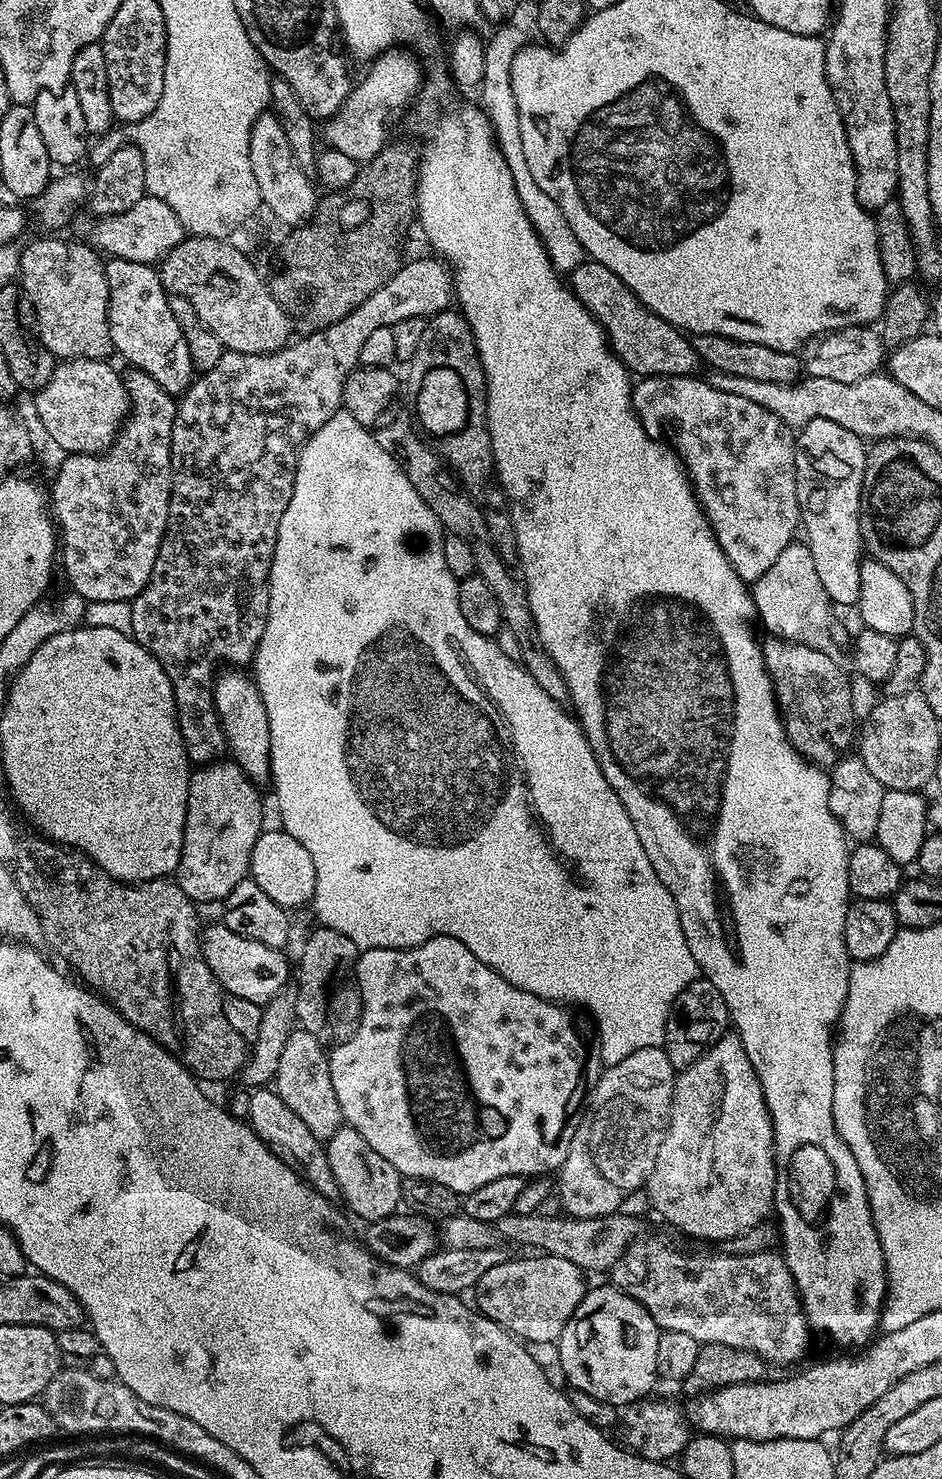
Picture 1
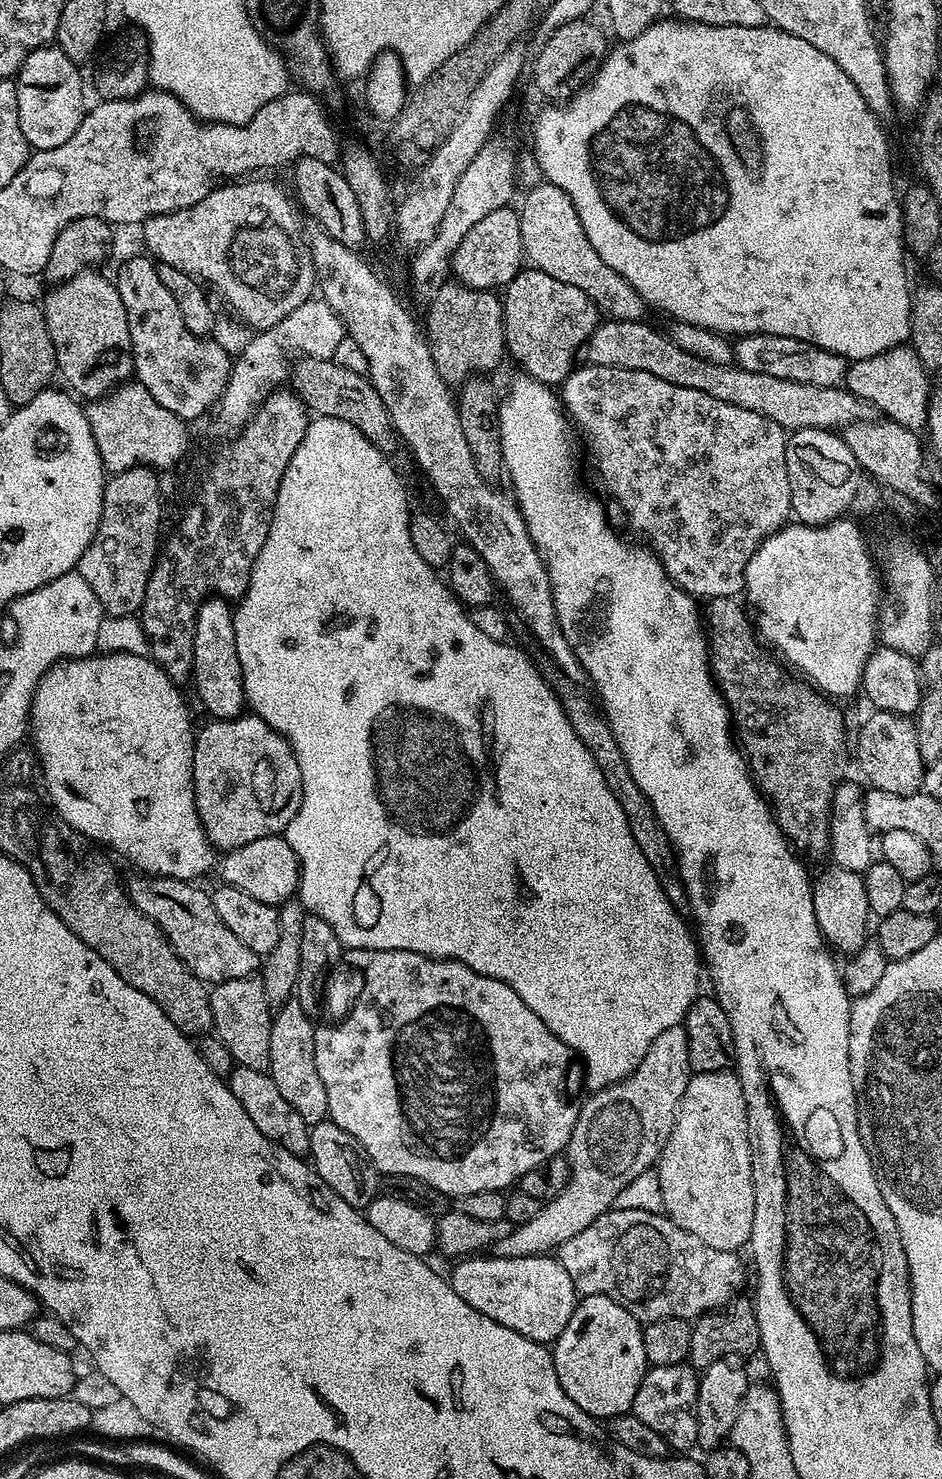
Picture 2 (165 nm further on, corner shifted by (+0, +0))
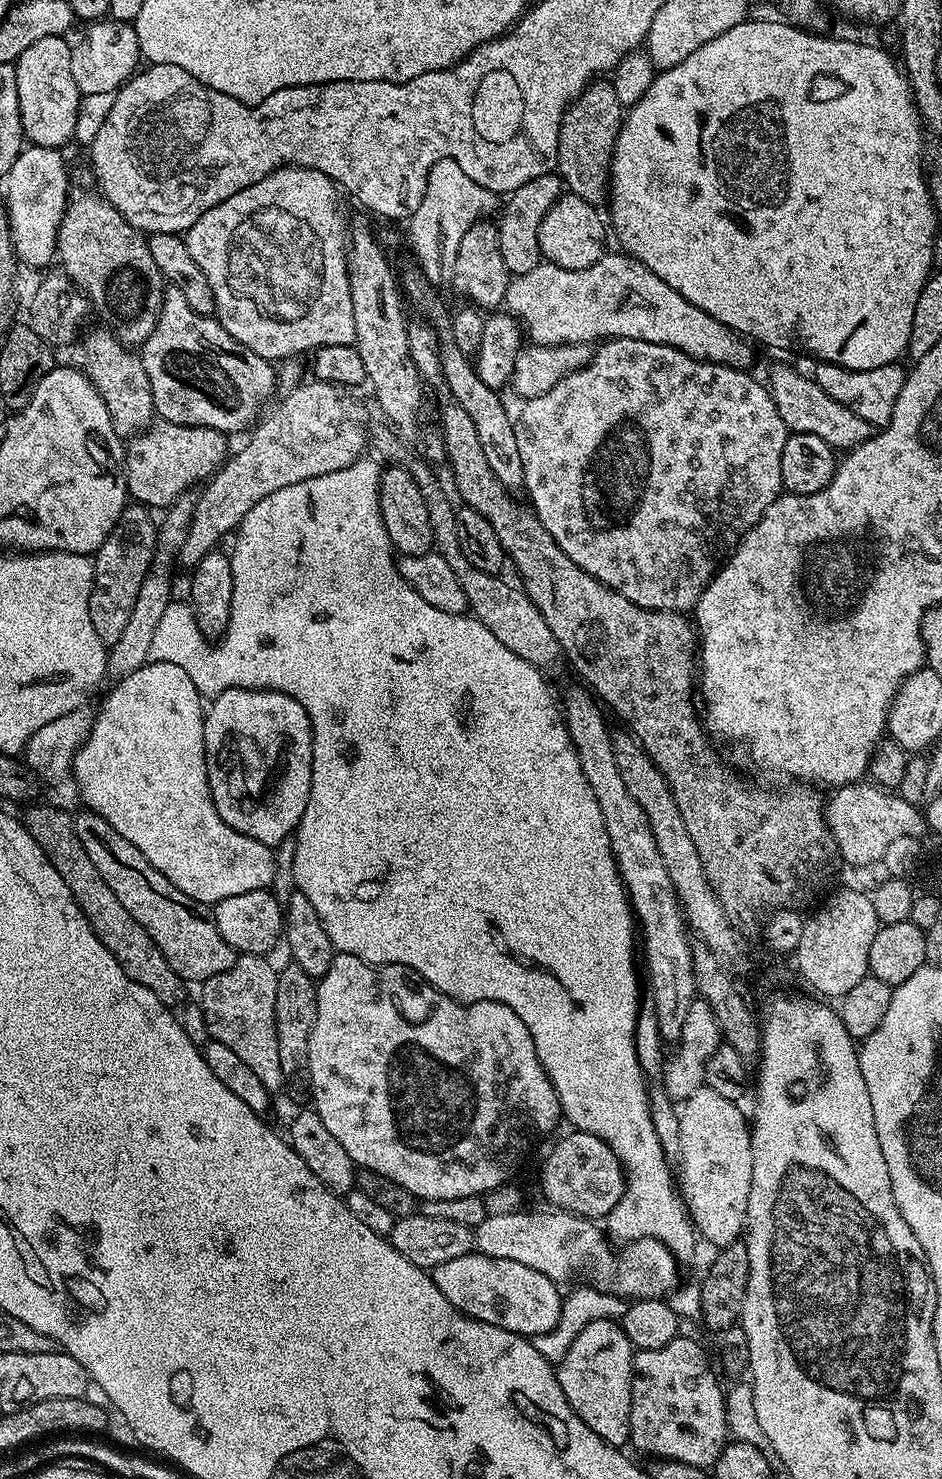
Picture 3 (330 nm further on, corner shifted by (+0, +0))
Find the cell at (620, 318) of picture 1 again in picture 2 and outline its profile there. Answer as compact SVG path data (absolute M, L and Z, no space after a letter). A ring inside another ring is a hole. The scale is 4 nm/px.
M531 266L521 267L520 273L506 285L502 292L502 303L507 355L513 356L533 380L541 380L549 386L559 385L573 371L572 355L587 345L602 323L600 309L590 297L582 294L582 290L578 290L578 286L570 286L570 282L558 282L558 278L550 278L550 274Z

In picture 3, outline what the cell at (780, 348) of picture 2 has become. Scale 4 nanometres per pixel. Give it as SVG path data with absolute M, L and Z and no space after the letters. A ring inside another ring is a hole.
M627 254L601 255L598 262L582 270L566 270L556 264L541 262L537 268L515 277L504 295L503 307L522 325L532 344L587 344L592 340L603 342L610 339L641 340L674 346L686 354L711 364L721 364L741 370L751 369L752 348L745 337L733 332L710 314L698 310L678 290L666 286L650 269L633 260Z

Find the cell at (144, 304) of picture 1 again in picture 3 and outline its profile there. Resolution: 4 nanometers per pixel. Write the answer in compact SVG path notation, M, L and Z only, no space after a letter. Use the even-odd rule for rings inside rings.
M171 286L165 287L158 322L150 338L146 338L139 349L138 355L144 363L146 378L150 378L156 416L175 424L213 428L225 434L240 432L243 428L251 429L254 421L261 415L260 407L271 398L272 391L276 388L276 374L269 361L254 354L254 350L242 346L242 342L235 340L215 315L203 316L190 310L182 290Z

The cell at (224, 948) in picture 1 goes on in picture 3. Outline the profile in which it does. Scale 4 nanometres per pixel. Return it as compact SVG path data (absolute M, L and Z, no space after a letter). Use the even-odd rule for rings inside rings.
M77 811L74 816L78 842L90 854L90 862L98 869L98 874L106 878L106 886L118 897L118 902L129 911L130 916L150 935L152 941L162 950L171 969L185 983L202 984L214 974L228 970L236 961L237 952L222 938L216 926L211 907L190 898L170 882L106 818L97 812Z

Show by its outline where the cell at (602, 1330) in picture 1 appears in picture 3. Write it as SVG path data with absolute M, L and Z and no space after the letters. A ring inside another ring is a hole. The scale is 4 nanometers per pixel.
M615 1319L595 1320L575 1333L572 1345L564 1352L556 1368L556 1377L566 1394L566 1402L607 1444L629 1443L632 1409L632 1358L634 1347Z

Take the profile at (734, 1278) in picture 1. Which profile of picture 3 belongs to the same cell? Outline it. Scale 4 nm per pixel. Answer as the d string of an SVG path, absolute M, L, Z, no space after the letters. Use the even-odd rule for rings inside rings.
M528 1210L487 1215L474 1229L475 1251L490 1258L522 1262L522 1266L530 1266L557 1282L563 1282L567 1276L580 1276L587 1268L592 1268L591 1283L599 1291L617 1298L631 1298L633 1301L667 1297L681 1283L681 1265L661 1240L647 1236L629 1243L625 1247L628 1249L616 1260L611 1246L602 1237L596 1236L593 1240L588 1240L593 1225L587 1219L559 1210L547 1211L540 1212L537 1216Z

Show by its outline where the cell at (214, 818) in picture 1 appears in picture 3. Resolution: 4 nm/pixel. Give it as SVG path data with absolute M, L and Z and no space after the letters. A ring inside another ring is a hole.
M228 688L207 705L204 745L210 790L222 822L238 830L239 836L254 838L270 849L291 837L300 825L312 785L312 723L302 705L266 688Z

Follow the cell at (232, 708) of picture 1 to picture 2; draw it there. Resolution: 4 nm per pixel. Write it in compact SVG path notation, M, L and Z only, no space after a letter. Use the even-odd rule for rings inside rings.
M209 598L201 604L196 615L196 633L192 639L192 674L196 692L209 712L217 720L234 720L245 711L242 662L238 662L238 646L234 630L233 609L224 598Z

